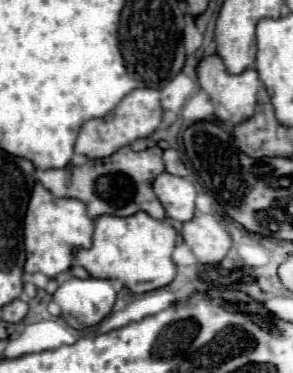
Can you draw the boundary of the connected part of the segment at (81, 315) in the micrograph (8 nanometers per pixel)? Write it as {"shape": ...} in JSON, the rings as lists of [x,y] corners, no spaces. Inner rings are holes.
{"shape":[[[69,277],[53,293],[53,301],[61,307],[61,317],[73,329],[99,325],[113,309],[117,289],[109,279],[77,279]]]}

